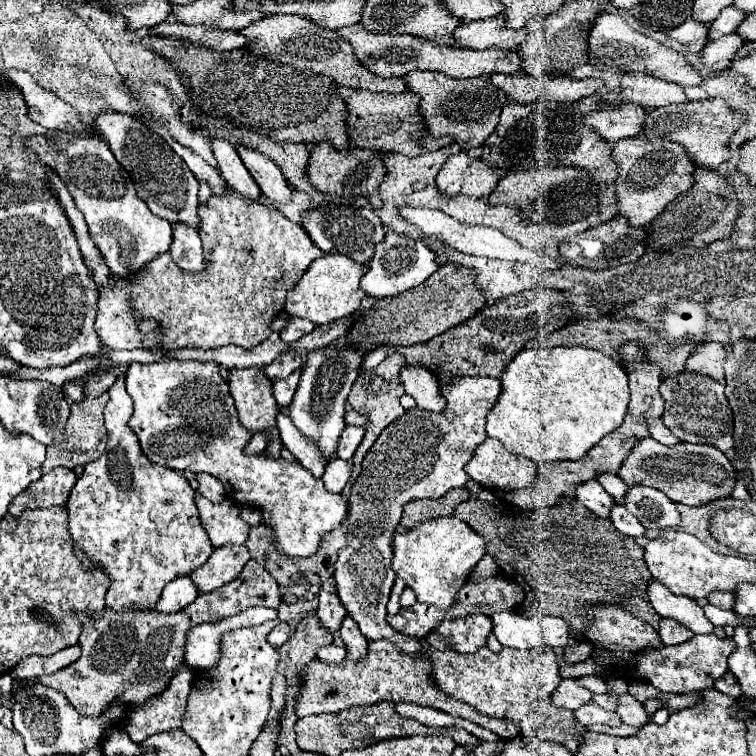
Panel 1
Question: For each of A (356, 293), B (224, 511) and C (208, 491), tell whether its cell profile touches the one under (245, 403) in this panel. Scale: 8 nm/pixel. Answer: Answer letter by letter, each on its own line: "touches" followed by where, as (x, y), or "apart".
A: apart
B: apart
C: apart

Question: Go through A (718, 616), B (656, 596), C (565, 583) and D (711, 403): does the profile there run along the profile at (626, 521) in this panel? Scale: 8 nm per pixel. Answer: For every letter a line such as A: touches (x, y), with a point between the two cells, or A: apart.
A: apart
B: apart
C: touches (618, 530)
D: apart

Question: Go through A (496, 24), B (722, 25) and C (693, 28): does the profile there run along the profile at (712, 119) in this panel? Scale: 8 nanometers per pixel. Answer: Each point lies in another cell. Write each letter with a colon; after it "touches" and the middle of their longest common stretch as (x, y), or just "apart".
A: apart
B: apart
C: apart

